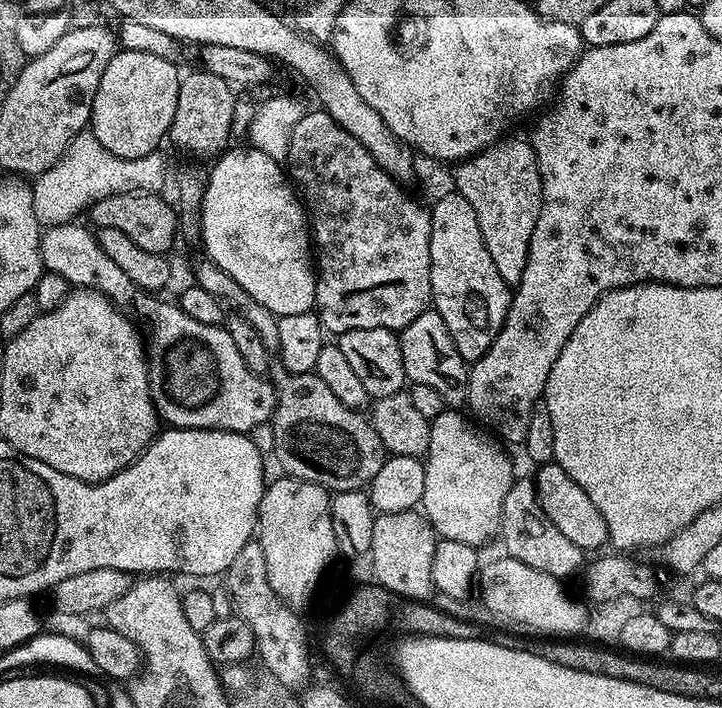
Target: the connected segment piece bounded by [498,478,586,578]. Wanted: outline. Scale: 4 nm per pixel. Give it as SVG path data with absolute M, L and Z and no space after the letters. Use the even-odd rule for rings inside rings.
M513 479L506 502L502 502L498 540L504 543L503 551L507 555L518 558L518 562L526 562L526 566L534 566L534 570L542 570L542 574L569 578L576 571L579 573L586 564L586 553L570 542L542 510L535 483L531 479Z

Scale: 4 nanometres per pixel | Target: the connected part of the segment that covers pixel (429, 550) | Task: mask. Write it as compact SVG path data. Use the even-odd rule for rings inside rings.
M419 511L399 512L398 514L379 513L374 522L374 538L370 538L370 561L372 560L372 572L375 583L391 592L393 597L403 599L408 602L424 602L429 599L428 595L433 595L432 586L432 563L434 562L434 546L437 542L436 532L428 517Z

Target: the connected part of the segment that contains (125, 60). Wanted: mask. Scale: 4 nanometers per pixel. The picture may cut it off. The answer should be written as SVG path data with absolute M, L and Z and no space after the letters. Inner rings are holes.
M120 50L117 51L114 58L110 58L110 66L106 66L106 70L102 70L102 82L98 82L98 94L94 94L94 106L92 107L92 118L90 121L90 131L94 134L94 138L98 138L98 142L102 142L102 146L106 146L106 150L110 150L110 154L118 154L118 158L142 158L146 154L157 151L157 149L161 147L159 145L160 143L165 143L170 126L174 122L174 110L178 110L178 86L180 85L180 81L182 79L182 72L179 72L176 67L177 65L173 63L173 61L167 60L166 58L158 58L154 54L142 54L142 50L130 50L129 52Z

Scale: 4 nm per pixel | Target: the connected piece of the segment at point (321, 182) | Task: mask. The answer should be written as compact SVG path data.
M323 110L305 111L304 117L294 126L290 134L290 146L288 147L288 159L286 161L286 172L290 177L297 193L302 197L302 203L310 217L310 236L314 241L314 267L316 269L316 307L320 322L324 326L325 333L339 334L346 330L374 330L375 328L389 328L390 331L399 333L418 314L429 311L432 302L432 287L430 286L430 222L431 211L423 208L412 196L407 196L405 189L386 170L378 166L371 154L350 134L334 120L330 114Z

